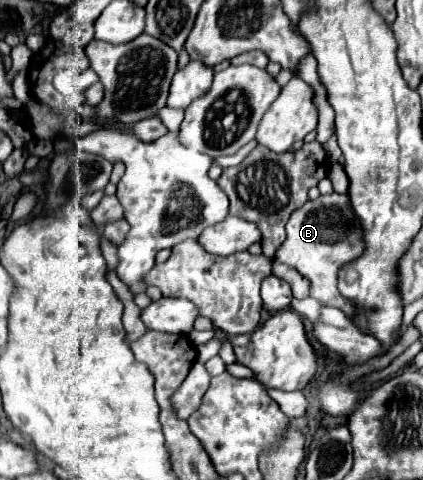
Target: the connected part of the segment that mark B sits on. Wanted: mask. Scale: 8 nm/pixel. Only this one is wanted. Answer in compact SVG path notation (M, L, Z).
M328 194L320 196L318 200L308 200L302 208L298 208L288 224L286 224L286 240L278 248L278 254L274 256L276 262L288 264L296 268L302 276L306 276L312 282L310 296L318 298L324 306L334 306L346 312L348 316L356 312L356 304L348 298L344 298L338 292L338 272L346 262L356 260L366 244L364 244L364 230L360 226L360 220L356 212L352 210L350 196L346 194Z

